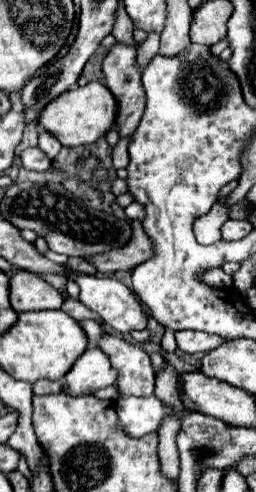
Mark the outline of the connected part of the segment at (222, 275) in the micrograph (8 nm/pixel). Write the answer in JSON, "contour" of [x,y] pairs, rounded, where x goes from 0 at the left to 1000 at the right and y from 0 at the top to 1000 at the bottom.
{"contour":[[[828,545],[797,549],[781,557],[781,569],[828,585],[898,585],[906,581],[906,561],[891,561],[867,545]]]}

